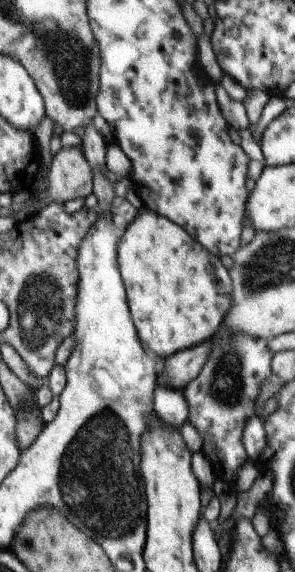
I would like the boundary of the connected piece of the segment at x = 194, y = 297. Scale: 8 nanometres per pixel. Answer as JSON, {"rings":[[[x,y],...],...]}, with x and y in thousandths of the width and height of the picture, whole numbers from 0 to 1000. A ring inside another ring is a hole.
{"rings":[[[471,367],[431,402],[400,416],[403,476],[431,503],[431,524],[464,584],[498,608],[539,626],[566,626],[722,591],[749,561],[769,556],[769,542],[790,535],[790,493],[769,469],[739,448],[722,448],[675,423],[661,423],[624,399],[512,367]]]}

